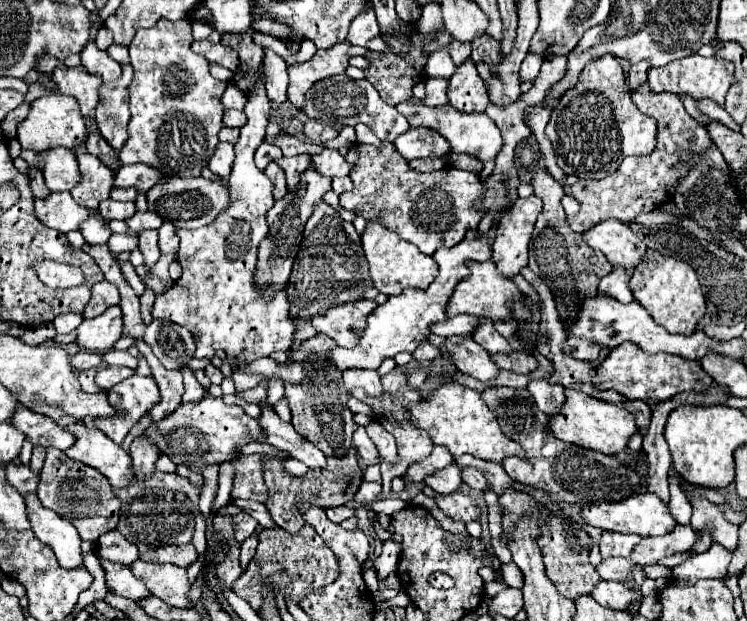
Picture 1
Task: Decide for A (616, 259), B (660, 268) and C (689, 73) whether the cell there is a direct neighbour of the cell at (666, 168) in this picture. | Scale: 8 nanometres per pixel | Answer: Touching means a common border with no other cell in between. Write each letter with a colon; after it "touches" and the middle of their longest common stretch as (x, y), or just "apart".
A: touches (606, 219)
B: apart
C: touches (660, 92)

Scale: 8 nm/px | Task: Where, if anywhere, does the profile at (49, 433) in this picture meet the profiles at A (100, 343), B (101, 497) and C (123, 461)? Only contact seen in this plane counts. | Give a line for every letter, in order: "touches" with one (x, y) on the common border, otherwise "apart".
A: apart
B: touches (55, 447)
C: touches (73, 436)

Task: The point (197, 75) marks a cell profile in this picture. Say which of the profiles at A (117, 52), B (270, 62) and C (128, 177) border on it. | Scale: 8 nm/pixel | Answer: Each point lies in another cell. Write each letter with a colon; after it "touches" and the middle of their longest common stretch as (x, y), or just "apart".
A: touches (129, 55)
B: apart
C: touches (148, 165)

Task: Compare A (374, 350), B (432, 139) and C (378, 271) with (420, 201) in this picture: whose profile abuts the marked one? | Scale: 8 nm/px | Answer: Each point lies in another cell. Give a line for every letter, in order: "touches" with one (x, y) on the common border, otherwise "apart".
A: touches (455, 243)
B: touches (398, 152)
C: touches (400, 237)

